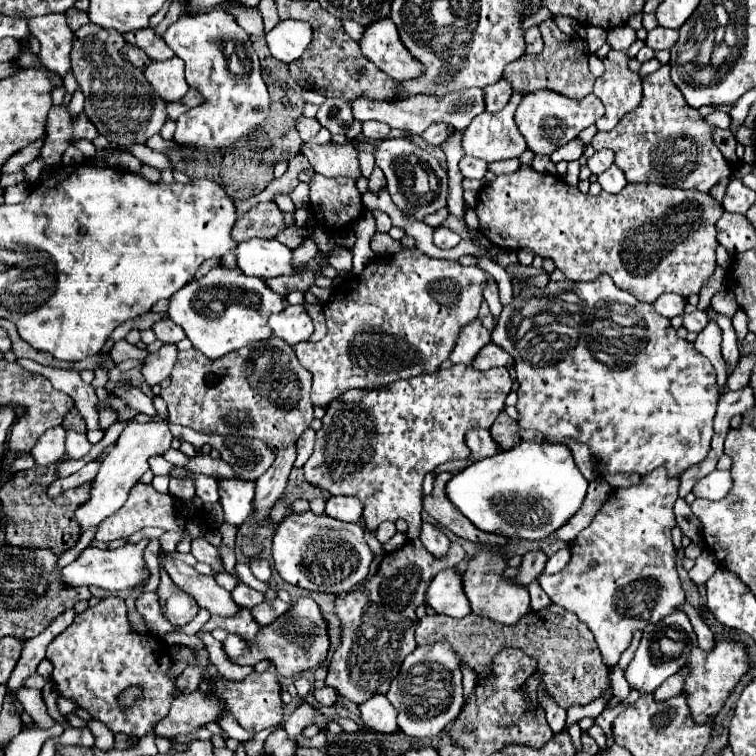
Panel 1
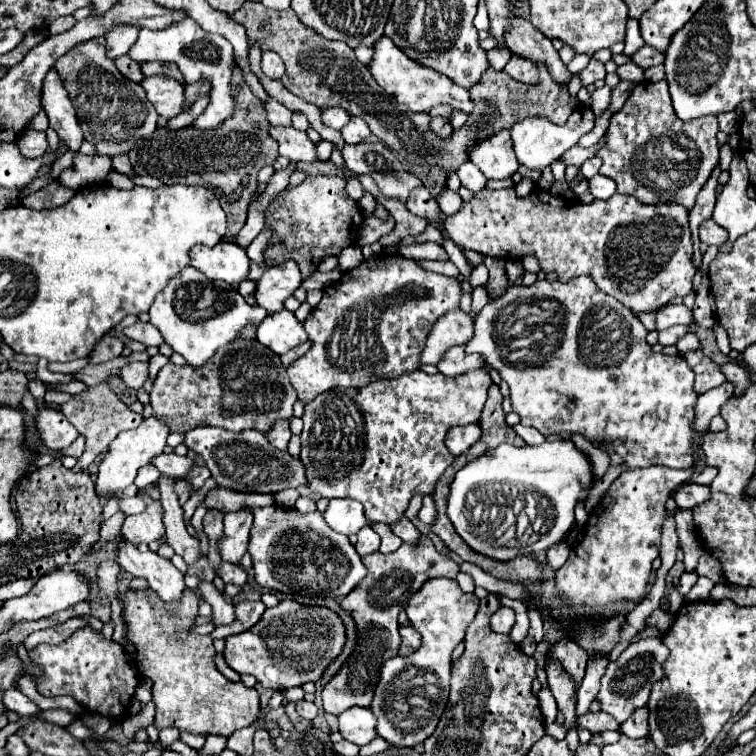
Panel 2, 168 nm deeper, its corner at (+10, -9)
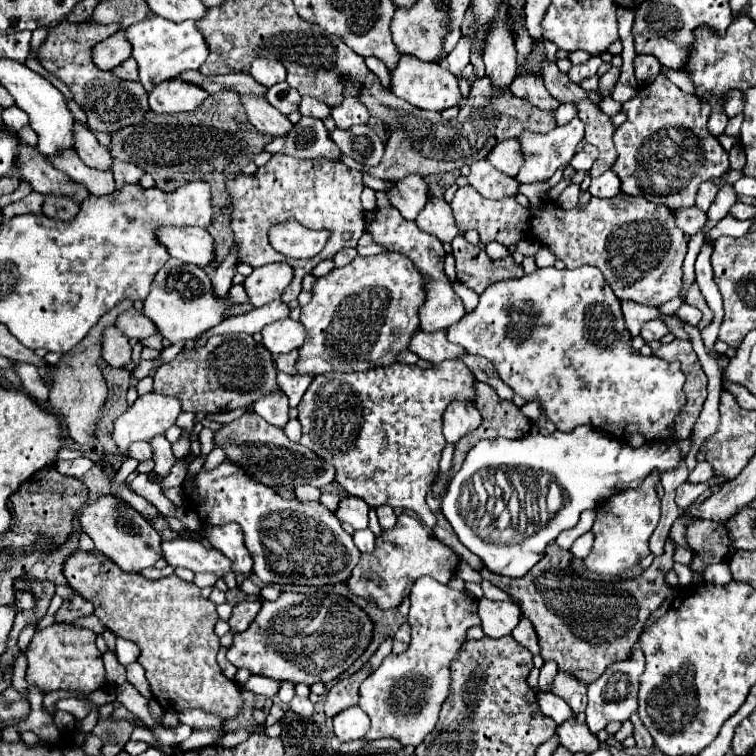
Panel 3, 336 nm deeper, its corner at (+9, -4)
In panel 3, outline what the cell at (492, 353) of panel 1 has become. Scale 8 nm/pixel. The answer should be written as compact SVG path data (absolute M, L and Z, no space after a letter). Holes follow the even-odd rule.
M417 331L413 335L413 345L409 349L429 363L443 363L447 359L459 359L461 355L467 353L459 345L453 345L451 341L447 341L445 331L441 331L441 333Z

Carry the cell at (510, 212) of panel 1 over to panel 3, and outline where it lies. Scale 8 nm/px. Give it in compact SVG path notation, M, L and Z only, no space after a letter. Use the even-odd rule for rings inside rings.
M465 185L457 189L451 209L459 233L475 229L483 245L503 241L501 245L511 247L523 237L533 237L569 269L581 265L597 267L621 301L629 299L659 307L681 293L687 239L675 223L673 209L667 205L619 193L611 199L591 197L585 207L577 205L573 209L563 209L551 199L543 201L539 207L523 207L515 197L487 199L471 185Z

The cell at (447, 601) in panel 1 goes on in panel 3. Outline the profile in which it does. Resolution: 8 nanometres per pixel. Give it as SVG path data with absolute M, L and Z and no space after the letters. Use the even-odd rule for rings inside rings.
M421 577L411 589L411 609L407 615L411 625L409 649L401 655L389 655L363 681L359 707L371 717L371 729L365 739L393 737L403 747L419 745L433 731L439 709L449 693L449 663L465 641L465 631L481 625L477 617L477 599L465 591L441 585L433 577Z

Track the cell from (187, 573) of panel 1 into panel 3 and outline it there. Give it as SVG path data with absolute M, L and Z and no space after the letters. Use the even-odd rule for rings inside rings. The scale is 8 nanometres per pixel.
M105 495L95 503L85 505L85 509L81 509L79 523L83 525L83 531L93 539L97 551L115 561L123 571L139 573L157 563L157 553L161 553L159 533L141 513L129 507L129 503L125 503L121 497Z

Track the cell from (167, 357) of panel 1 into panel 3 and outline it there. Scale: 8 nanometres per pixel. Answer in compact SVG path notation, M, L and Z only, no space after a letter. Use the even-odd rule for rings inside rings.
M109 327L103 333L103 359L111 367L121 367L121 369L125 369L127 363L131 361L129 339L117 333L115 327Z

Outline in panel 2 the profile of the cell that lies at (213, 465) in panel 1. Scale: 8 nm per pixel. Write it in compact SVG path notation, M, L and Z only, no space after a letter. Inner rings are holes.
M158 454L156 458L152 458L152 464L164 474L164 476L174 476L174 478L184 478L190 468L194 466L194 462L188 456L176 456L172 454Z

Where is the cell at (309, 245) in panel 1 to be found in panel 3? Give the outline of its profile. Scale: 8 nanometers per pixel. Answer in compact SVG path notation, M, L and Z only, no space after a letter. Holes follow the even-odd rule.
M269 263L253 269L245 279L245 291L251 297L251 305L263 307L271 301L279 301L285 287L293 281L293 267L287 263Z

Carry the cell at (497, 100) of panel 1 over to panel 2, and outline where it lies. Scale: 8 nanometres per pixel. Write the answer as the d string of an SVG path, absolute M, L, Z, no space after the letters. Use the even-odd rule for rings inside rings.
M382 38L376 42L374 46L374 58L372 58L372 64L370 64L370 72L374 76L374 80L392 96L396 98L400 104L406 104L412 112L428 112L432 110L434 106L440 106L440 104L450 104L452 108L458 108L466 114L472 112L472 100L470 100L470 94L468 90L456 86L450 78L446 78L444 74L432 70L432 68L426 68L426 66L420 66L416 62L412 62L390 38Z

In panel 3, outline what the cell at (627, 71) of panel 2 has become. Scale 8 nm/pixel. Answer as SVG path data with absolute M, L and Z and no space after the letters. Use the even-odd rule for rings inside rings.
M611 67L605 75L601 75L601 81L599 81L599 91L601 91L603 95L609 95L609 91L613 89L613 85L617 83L619 75L621 75L621 69L619 69L619 67Z

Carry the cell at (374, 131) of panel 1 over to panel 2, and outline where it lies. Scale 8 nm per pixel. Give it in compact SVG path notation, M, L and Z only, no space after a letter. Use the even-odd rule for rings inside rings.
M352 116L348 126L344 126L344 130L340 134L342 134L346 144L358 144L358 142L364 142L370 136L370 130L368 130L368 124L362 118Z

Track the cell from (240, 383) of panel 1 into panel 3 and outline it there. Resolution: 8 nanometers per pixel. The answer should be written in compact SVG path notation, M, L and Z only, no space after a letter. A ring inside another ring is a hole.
M247 333L213 335L205 347L181 351L171 363L161 365L153 377L159 395L171 395L181 401L181 411L193 413L225 413L239 407L251 407L267 393L279 391L277 367L273 353L265 345L255 343Z

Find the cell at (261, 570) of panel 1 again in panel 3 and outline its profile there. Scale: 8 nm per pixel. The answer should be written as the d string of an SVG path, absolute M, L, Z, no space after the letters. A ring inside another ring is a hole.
M173 539L165 541L161 549L171 567L187 567L193 573L213 573L217 577L231 573L231 561L217 549L205 549L199 541Z

